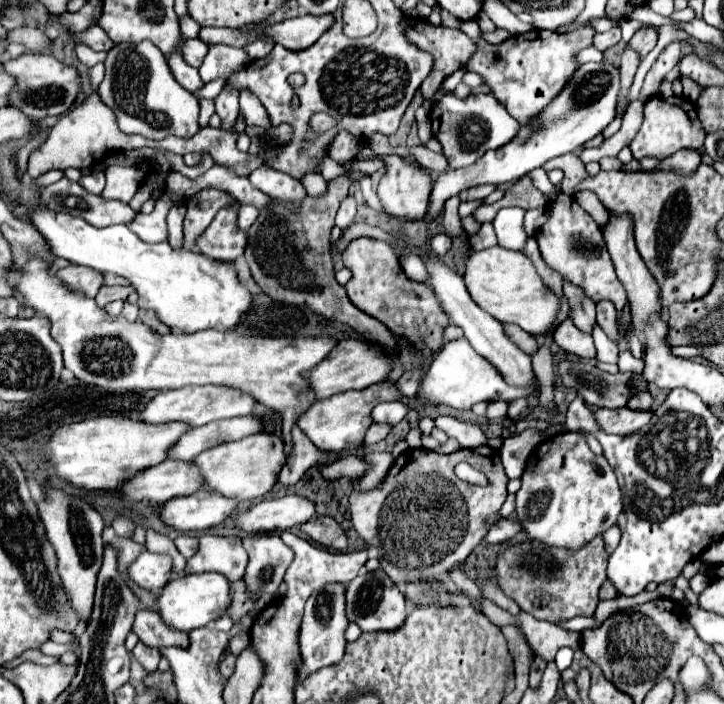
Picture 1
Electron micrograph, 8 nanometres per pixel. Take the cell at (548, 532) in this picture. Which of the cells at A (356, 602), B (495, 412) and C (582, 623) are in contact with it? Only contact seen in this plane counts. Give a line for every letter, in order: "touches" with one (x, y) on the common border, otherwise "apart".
A: apart
B: apart
C: apart

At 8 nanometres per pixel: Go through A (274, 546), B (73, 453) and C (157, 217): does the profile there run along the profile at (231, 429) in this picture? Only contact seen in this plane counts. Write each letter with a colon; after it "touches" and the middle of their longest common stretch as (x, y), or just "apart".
A: apart
B: touches (174, 443)
C: apart

